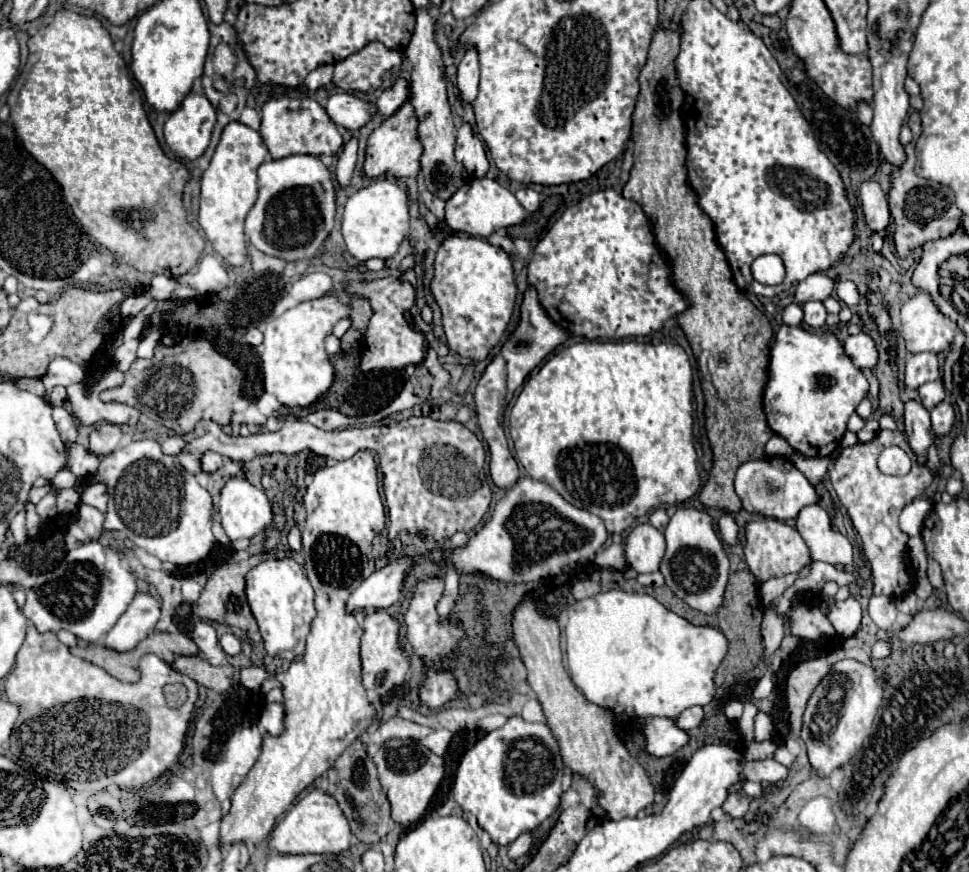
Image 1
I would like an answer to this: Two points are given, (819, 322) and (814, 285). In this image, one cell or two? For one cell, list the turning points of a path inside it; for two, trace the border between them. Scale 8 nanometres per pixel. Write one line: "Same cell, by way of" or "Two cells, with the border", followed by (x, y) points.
Two cells, with the border (802, 306), (804, 303), (808, 303), (808, 301), (813, 300), (823, 302)

